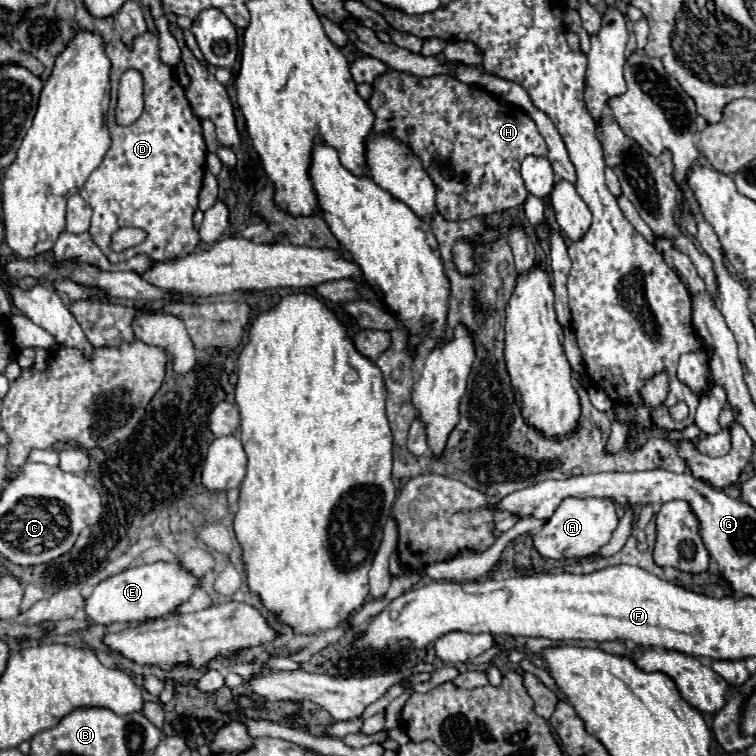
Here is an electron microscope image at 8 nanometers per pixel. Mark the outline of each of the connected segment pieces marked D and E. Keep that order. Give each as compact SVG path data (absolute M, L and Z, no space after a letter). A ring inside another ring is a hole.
M150 31L138 35L130 45L122 39L114 39L106 45L106 55L112 63L112 95L108 109L112 145L100 167L80 189L80 195L94 209L88 233L110 263L126 261L138 253L146 253L158 263L176 261L190 255L200 243L192 215L198 209L198 193L208 149L202 137L200 119L192 113L184 87L178 83L172 67L160 59L158 51L158 35ZM128 69L142 73L144 113L136 123L120 127L114 121L114 107L117 105L120 75ZM120 227L144 229L148 233L146 241L122 253L110 251L110 235Z
M160 561L160 567L168 567L168 571L166 573L160 571L158 575L158 563L156 567L140 565L98 583L92 595L86 599L88 619L100 625L112 625L112 623L126 623L126 621L144 621L144 619L172 613L178 603L186 601L194 593L194 589L198 587L198 579L176 561L172 563Z

